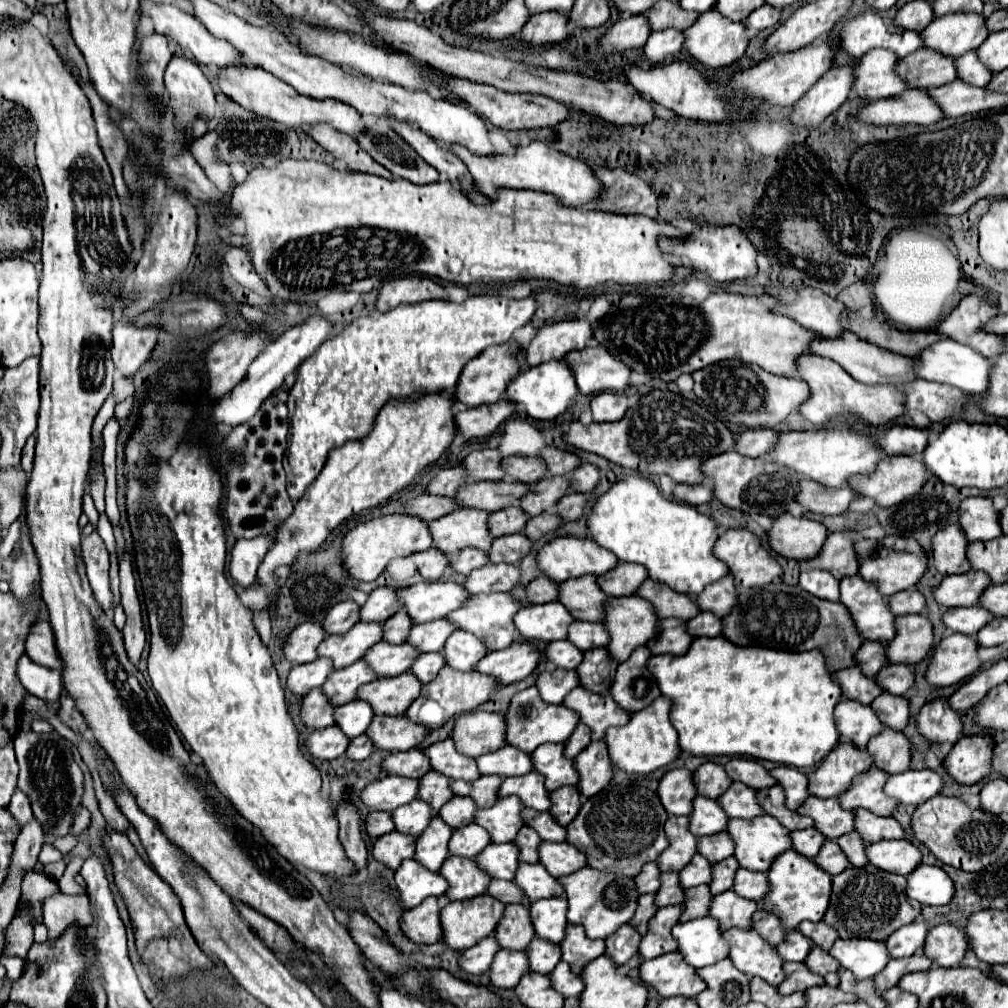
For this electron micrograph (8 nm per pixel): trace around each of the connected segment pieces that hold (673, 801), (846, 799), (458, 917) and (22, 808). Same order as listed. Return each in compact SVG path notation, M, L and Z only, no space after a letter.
M671 769L667 771L657 787L657 795L669 815L689 815L691 801L697 795L691 783L691 771Z
M871 767L869 771L857 775L851 783L851 789L839 795L841 807L847 811L863 807L881 817L891 815L899 803L891 801L891 797L883 793L883 781L887 781L887 773L877 767Z
M486 893L467 901L447 903L441 909L445 945L455 951L469 949L495 931L499 917L503 917L503 909L505 905L501 901L493 901Z
M17 789L17 791L15 791L15 795L11 797L9 807L11 807L13 817L17 817L19 825L25 825L25 823L33 817L33 811L31 811L31 801L29 801L29 797L27 797L21 789Z

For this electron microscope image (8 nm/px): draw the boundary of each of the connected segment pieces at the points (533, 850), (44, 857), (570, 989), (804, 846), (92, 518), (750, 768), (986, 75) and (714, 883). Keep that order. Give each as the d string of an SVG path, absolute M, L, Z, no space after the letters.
M521 827L513 843L519 847L519 861L521 863L537 863L537 847L539 847L539 835L531 827Z
M44 843L39 853L38 861L46 865L48 863L57 862L63 858L63 854L55 849L51 844Z
M559 961L559 965L551 971L549 979L551 979L555 991L561 993L563 997L579 997L579 993L583 989L583 981L579 981L579 975L573 975L569 971L569 965L565 961Z
M803 829L803 831L791 831L789 833L791 839L791 849L795 849L797 853L805 855L805 857L815 857L815 853L819 853L819 845L825 841L825 837L817 831L817 829Z
M87 493L83 496L83 503L82 503L83 512L89 518L90 523L94 528L97 528L97 523L99 520L99 513L94 505L94 501L92 497Z
M735 757L725 765L727 775L731 777L731 781L741 781L747 787L759 791L759 789L767 789L771 785L775 785L777 781L753 759L745 759L745 757Z
M969 51L961 57L955 59L955 69L957 69L957 79L975 85L975 87L985 87L987 81L991 81L991 71L983 69L983 65L979 65L979 59L975 57L975 51Z
M729 857L729 859L723 859L719 863L713 863L711 865L711 883L709 883L709 889L711 889L711 895L719 895L727 889L731 889L733 885L733 877L735 877L735 871L739 869L735 857Z

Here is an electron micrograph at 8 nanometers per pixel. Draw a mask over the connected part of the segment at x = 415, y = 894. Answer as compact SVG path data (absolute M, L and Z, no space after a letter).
M405 859L395 871L399 905L403 909L417 907L425 897L439 897L447 891L447 881L439 873L423 869L415 859Z

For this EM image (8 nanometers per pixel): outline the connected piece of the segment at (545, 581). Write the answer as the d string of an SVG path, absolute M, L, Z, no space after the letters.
M545 575L535 577L525 587L525 593L527 593L527 601L529 603L549 603L549 601L555 601L557 595L559 595L557 585L549 577L545 577Z

